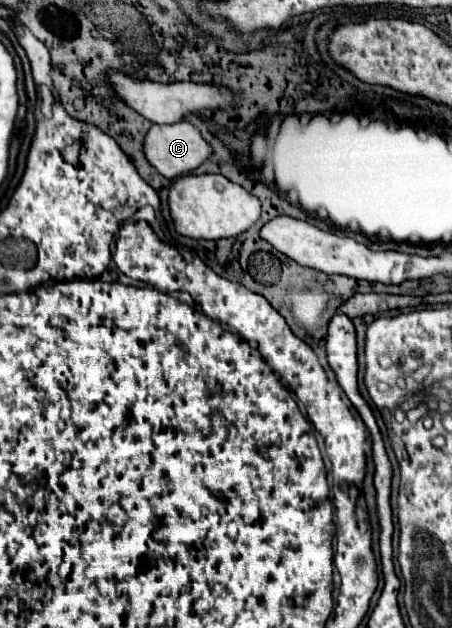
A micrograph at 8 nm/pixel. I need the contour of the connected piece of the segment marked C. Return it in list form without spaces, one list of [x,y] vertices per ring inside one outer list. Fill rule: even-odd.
[[[179,121],[173,125],[153,125],[145,135],[143,153],[145,153],[147,161],[159,171],[159,175],[163,175],[165,179],[175,179],[175,177],[199,167],[211,155],[211,147],[201,137],[199,129],[195,129],[187,121]]]

